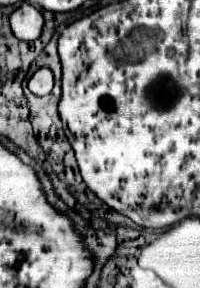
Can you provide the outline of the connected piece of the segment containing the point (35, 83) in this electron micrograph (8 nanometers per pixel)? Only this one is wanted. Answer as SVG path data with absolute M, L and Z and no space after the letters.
M47 67L37 69L31 79L27 81L27 87L33 95L49 95L53 89L53 73Z

